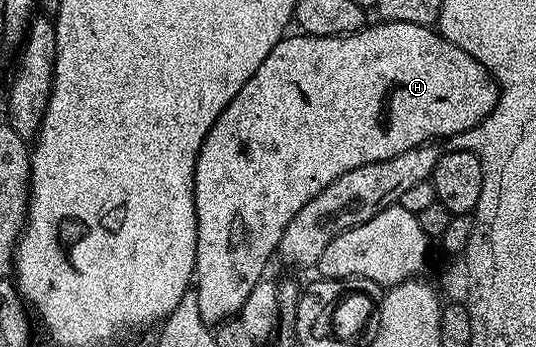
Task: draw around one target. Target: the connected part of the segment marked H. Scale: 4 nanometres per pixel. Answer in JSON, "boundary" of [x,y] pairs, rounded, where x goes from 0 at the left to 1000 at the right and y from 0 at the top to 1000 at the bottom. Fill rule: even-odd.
{"boundary":[[[715,58],[698,69],[687,66],[668,92],[649,104],[576,104],[571,98],[530,101],[528,112],[502,144],[502,167],[479,190],[479,213],[442,259],[442,282],[420,305],[420,317],[405,340],[405,352],[390,375],[382,409],[371,435],[364,481],[364,614],[368,617],[368,732],[364,735],[364,790],[360,839],[368,847],[368,893],[375,893],[375,916],[382,931],[407,939],[416,925],[444,914],[450,882],[457,882],[457,859],[465,859],[465,836],[493,804],[498,746],[515,735],[524,674],[532,674],[532,651],[547,640],[547,617],[569,594],[614,524],[636,513],[651,490],[666,490],[666,478],[681,478],[696,467],[711,467],[718,455],[733,455],[741,444],[756,444],[756,432],[771,432],[787,415],[819,409],[819,401],[840,398],[877,369],[888,369],[907,340],[931,288],[931,245],[909,210],[909,193],[890,179],[860,133],[845,133],[810,78],[771,63],[741,63]]]}

